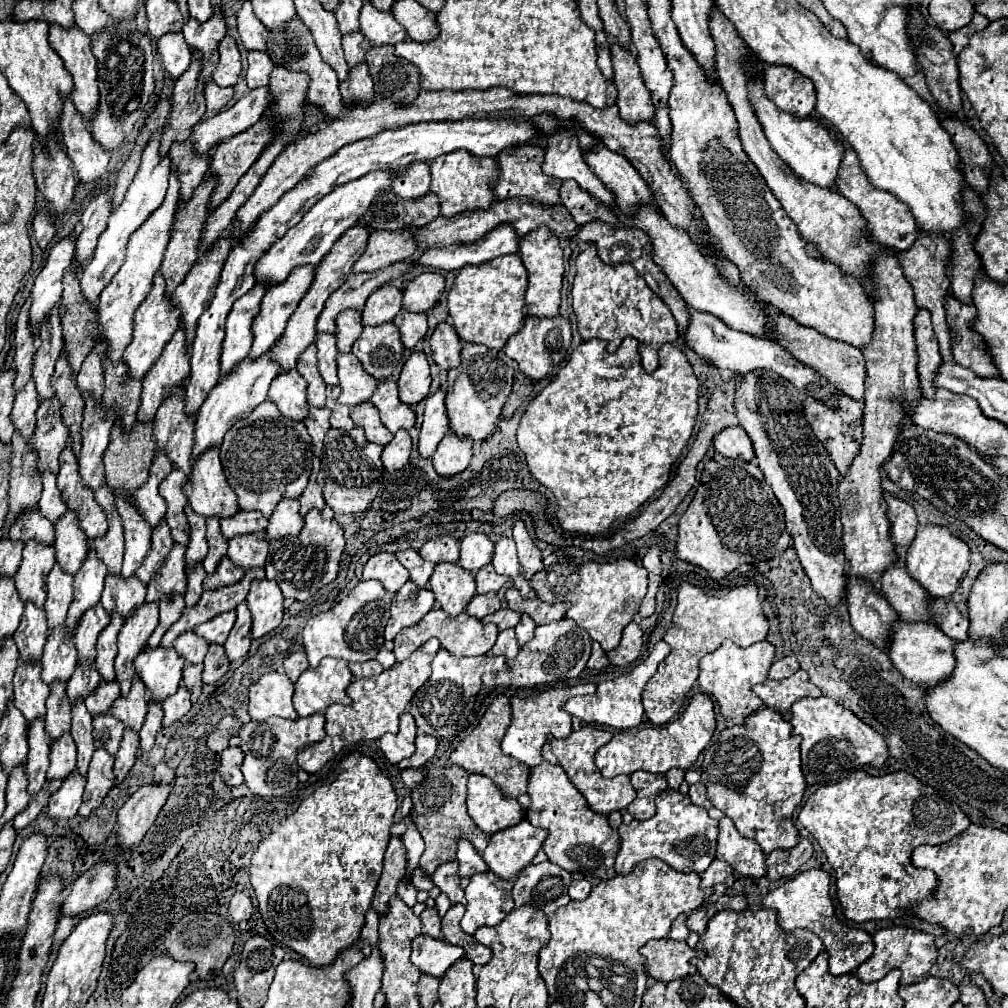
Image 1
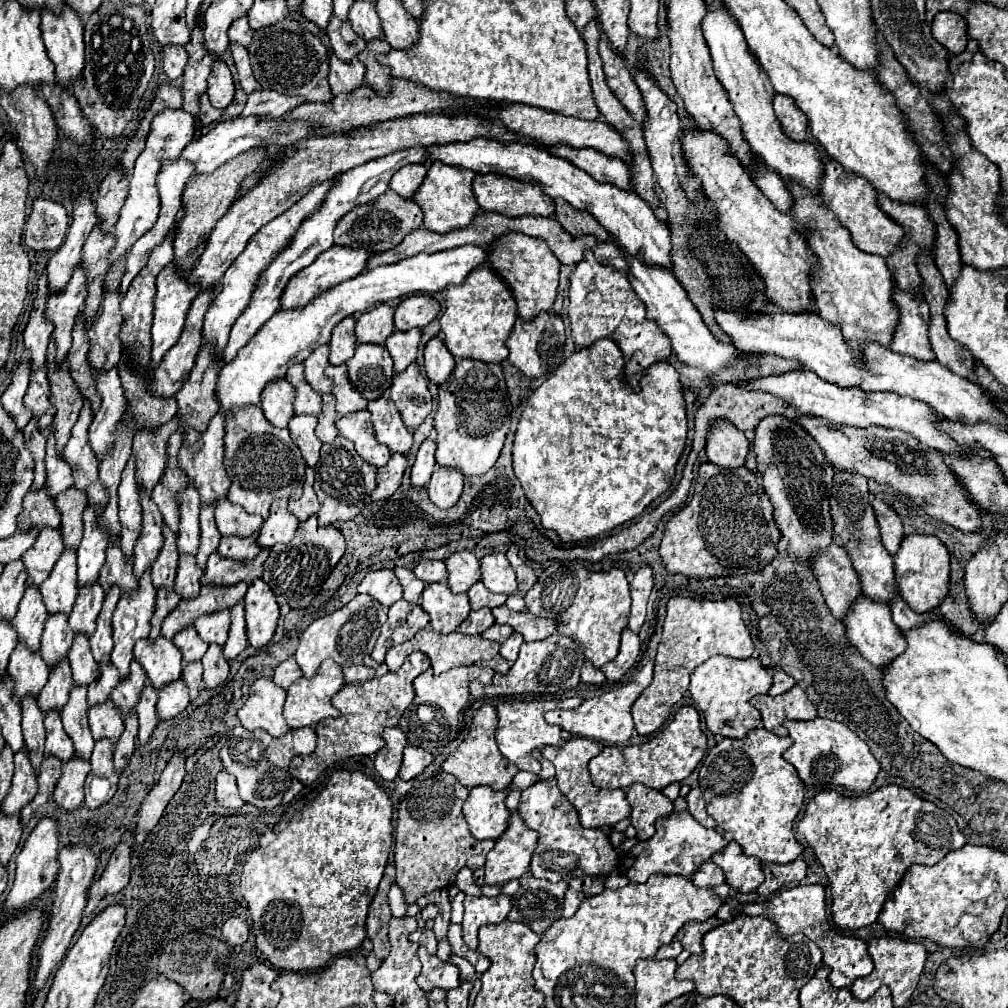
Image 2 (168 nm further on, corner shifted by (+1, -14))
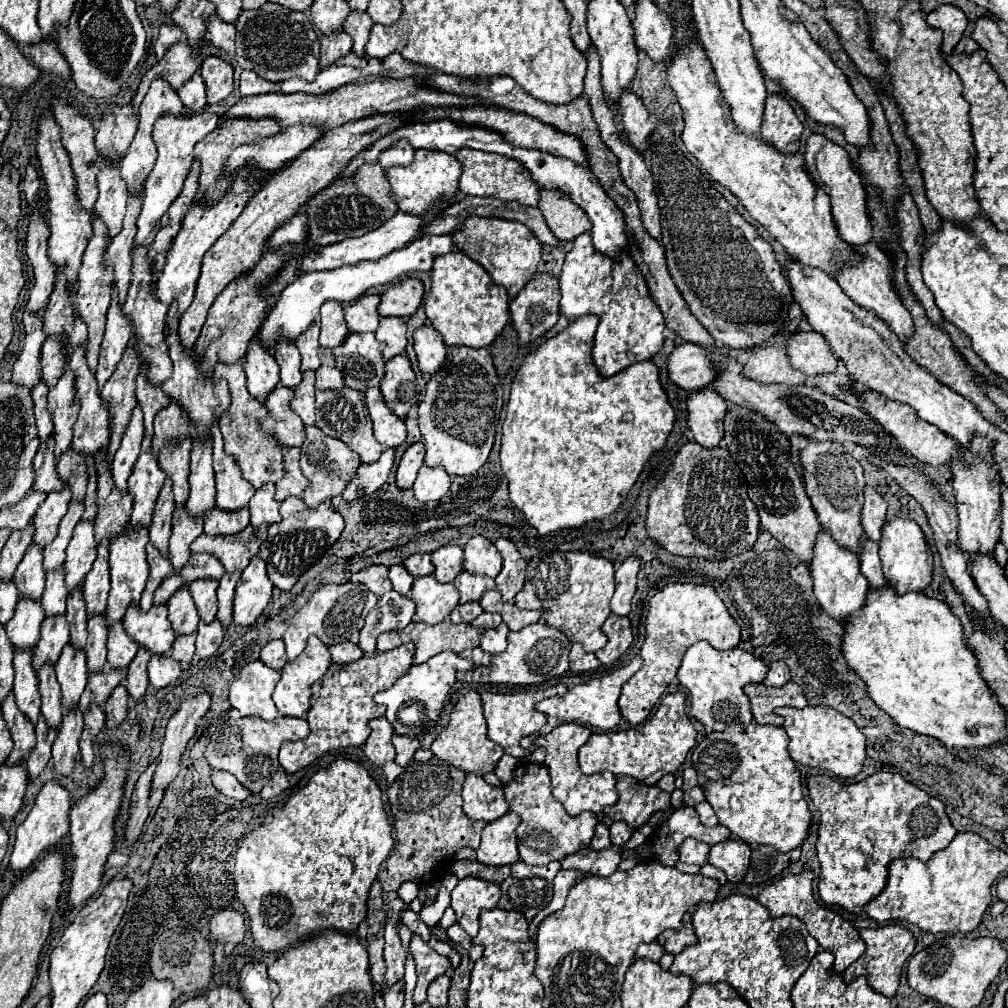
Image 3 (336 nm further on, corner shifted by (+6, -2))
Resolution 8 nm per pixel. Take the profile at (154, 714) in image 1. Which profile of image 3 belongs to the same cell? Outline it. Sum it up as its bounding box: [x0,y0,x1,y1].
[125,648,151,702]

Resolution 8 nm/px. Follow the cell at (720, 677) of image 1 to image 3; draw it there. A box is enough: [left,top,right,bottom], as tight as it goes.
[677,640,767,730]

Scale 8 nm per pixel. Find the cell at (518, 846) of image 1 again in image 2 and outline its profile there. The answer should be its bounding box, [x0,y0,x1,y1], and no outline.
[484,810,536,886]

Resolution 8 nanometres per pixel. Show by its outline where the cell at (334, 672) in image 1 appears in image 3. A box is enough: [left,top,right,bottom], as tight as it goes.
[273,636,331,716]

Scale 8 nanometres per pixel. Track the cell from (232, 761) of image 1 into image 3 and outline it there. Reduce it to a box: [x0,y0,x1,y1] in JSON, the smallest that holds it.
[211,770,251,800]

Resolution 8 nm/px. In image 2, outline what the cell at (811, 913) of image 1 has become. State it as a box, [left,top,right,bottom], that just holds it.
[744,884,874,988]

